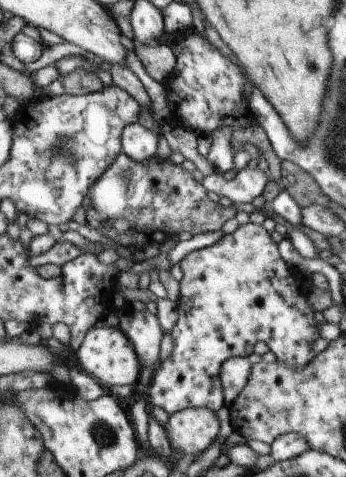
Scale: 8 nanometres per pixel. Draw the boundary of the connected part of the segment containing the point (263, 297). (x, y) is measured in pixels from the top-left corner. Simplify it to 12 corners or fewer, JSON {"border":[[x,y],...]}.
{"border":[[249,221],[179,264],[169,415],[227,406],[225,361],[264,341],[303,369],[322,336],[279,245]]}

